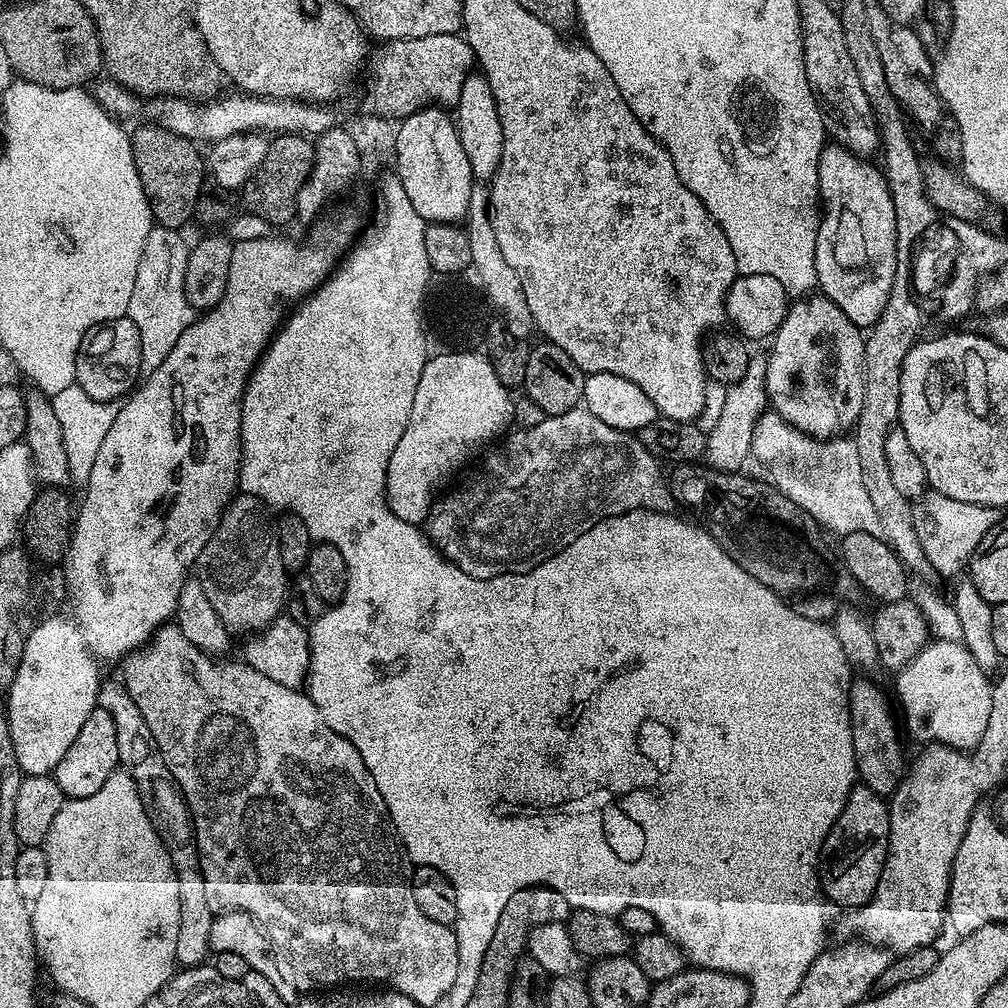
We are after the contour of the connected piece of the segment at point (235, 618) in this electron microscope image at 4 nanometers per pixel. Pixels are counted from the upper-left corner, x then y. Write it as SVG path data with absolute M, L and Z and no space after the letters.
M240 494L224 509L224 516L218 522L216 533L206 542L200 551L198 561L198 579L206 590L206 598L210 598L210 606L218 610L218 618L233 633L252 634L263 630L281 615L286 608L286 592L284 596L284 579L286 573L282 566L282 550L280 539L276 533L276 524L271 520L269 509L255 496Z

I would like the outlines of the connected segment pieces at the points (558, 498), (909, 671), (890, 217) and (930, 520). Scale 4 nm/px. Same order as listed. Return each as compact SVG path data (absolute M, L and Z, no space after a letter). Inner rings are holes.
M583 406L571 408L566 414L545 416L542 422L538 422L538 426L516 428L509 431L488 454L489 456L481 462L480 469L461 488L454 489L449 496L441 495L433 503L426 521L426 535L429 541L436 545L436 549L449 562L474 578L494 578L515 572L529 572L531 568L537 568L551 556L559 554L566 546L570 546L570 542L574 542L576 536L582 535L608 516L621 516L639 508L649 508L651 512L672 512L674 508L672 506L674 497L669 481L666 479L666 472L660 469L661 461L652 456L650 450L637 440L633 433L614 430L614 426L606 426L606 422L602 422L602 418L594 418L594 414L590 414Z
M938 639L928 642L920 655L894 676L896 696L904 707L909 730L923 742L943 742L957 750L975 748L984 733L986 713L992 708L991 699L980 697L984 692L980 681L983 676L985 669L974 662L963 643ZM924 724L929 724L929 728Z
M832 142L825 147L818 166L822 215L816 239L816 282L819 291L833 300L850 322L861 330L871 329L878 322L892 289L892 280L896 276L894 202L883 171L879 167L871 168L868 164L871 163L853 156L839 144Z
M929 491L923 504L924 516L922 512L922 519L918 524L920 541L928 555L929 565L933 569L937 568L944 576L954 575L963 564L965 567L971 561L984 535L1002 516L999 508L974 506L970 502L954 502L954 498L946 498L946 494L941 492Z

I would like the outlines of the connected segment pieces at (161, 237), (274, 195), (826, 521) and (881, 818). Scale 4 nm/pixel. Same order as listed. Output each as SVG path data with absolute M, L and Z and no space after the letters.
M153 226L150 234L146 238L146 246L142 250L142 262L138 262L138 275L134 277L134 291L130 293L130 306L128 307L128 319L138 326L138 334L142 338L142 362L141 369L145 373L153 372L174 350L174 342L182 338L182 334L192 325L192 321L197 319L198 312L190 306L186 298L186 262L188 261L189 245L180 244L181 233L175 228L162 228Z
M276 134L268 141L266 158L262 158L262 164L254 170L254 174L244 183L242 195L243 206L249 213L260 215L271 226L284 224L288 219L296 216L296 203L298 202L298 190L306 182L310 170L314 164L315 143L307 136L295 134Z
M766 410L755 424L750 452L762 464L766 482L825 531L836 532L842 538L848 533L882 534L878 512L863 485L855 437L819 440L797 431L775 410Z
M860 782L848 795L842 814L834 822L822 849L820 887L827 899L843 910L861 908L874 894L888 857L890 814L885 797Z

